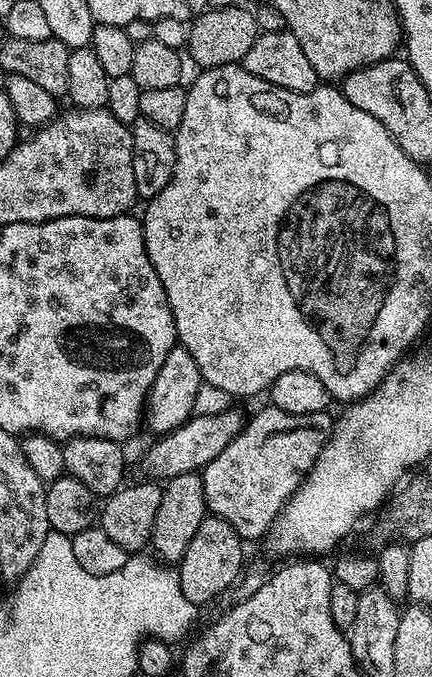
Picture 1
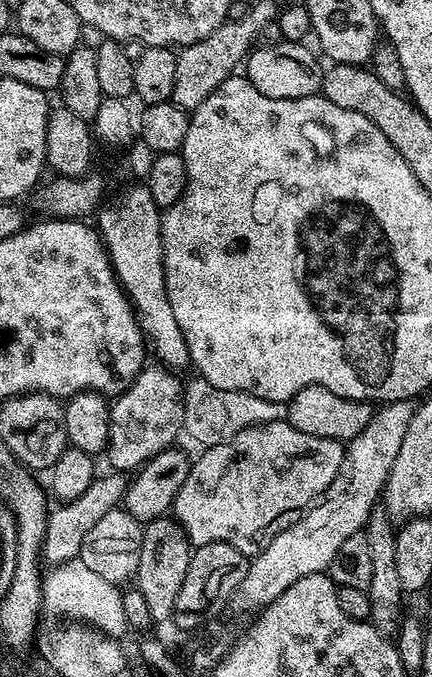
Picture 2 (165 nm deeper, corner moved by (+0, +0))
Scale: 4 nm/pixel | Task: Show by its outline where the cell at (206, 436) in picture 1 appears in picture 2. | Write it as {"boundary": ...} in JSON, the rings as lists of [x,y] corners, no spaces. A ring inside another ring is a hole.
{"boundary":[[[108,470],[97,475],[94,482],[82,494],[73,500],[65,500],[57,503],[48,513],[46,522],[46,538],[44,539],[44,550],[42,560],[45,565],[55,566],[58,564],[69,564],[71,560],[79,557],[82,550],[82,542],[86,542],[86,534],[90,534],[93,528],[109,510],[117,507],[124,499],[124,493],[128,491],[129,477],[123,472]]]}

